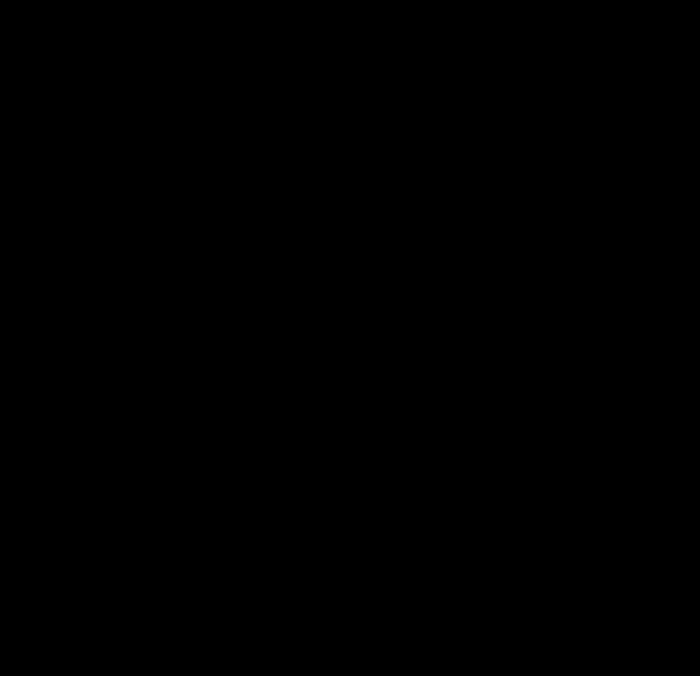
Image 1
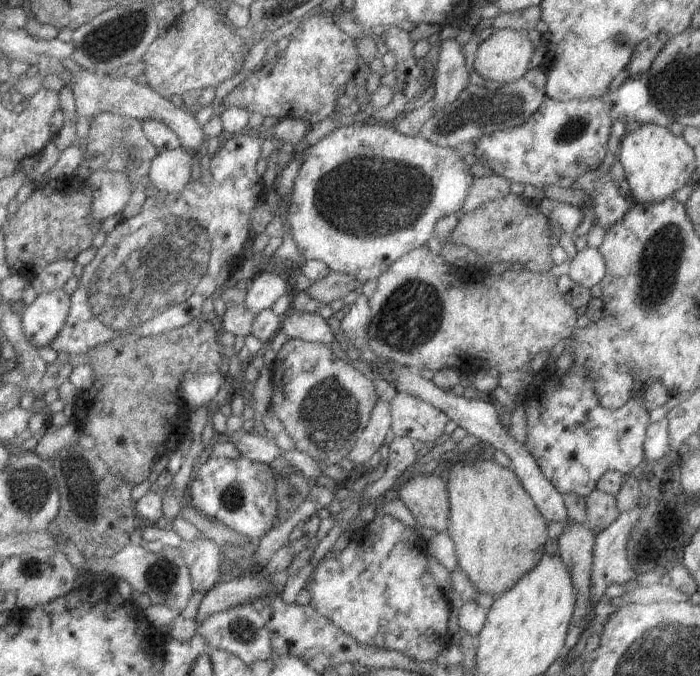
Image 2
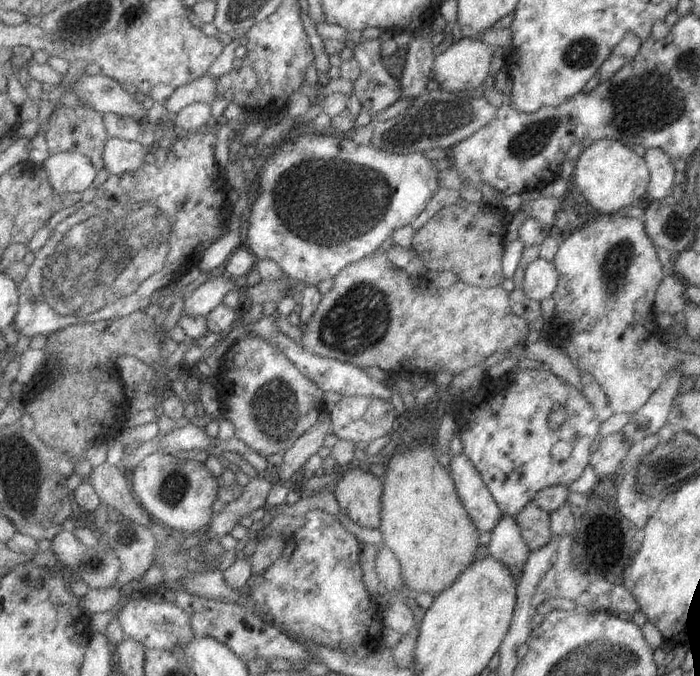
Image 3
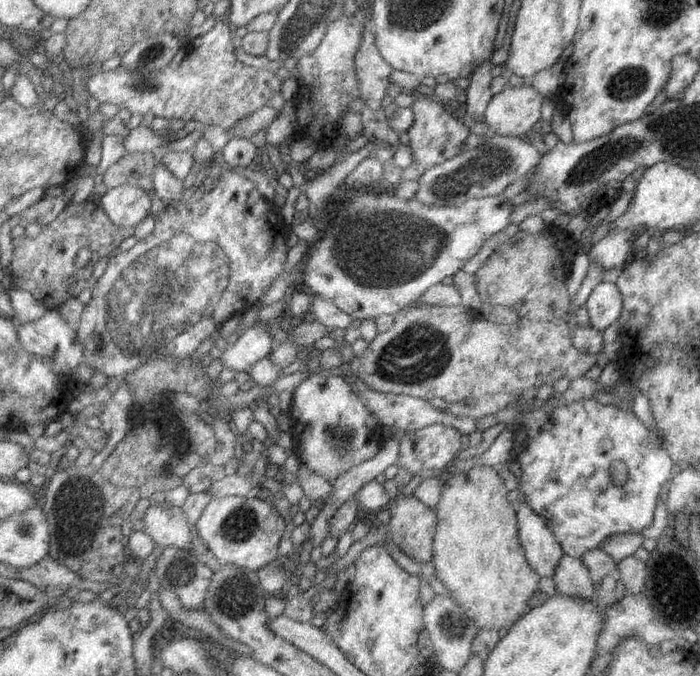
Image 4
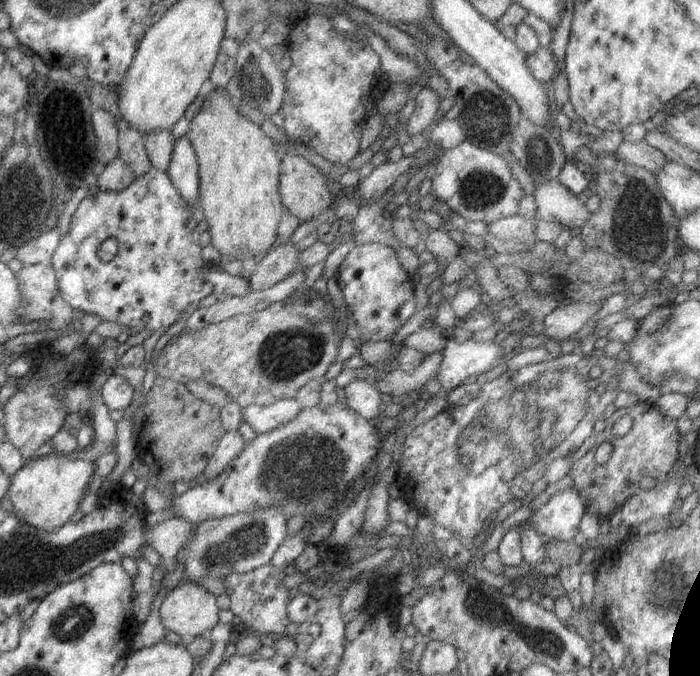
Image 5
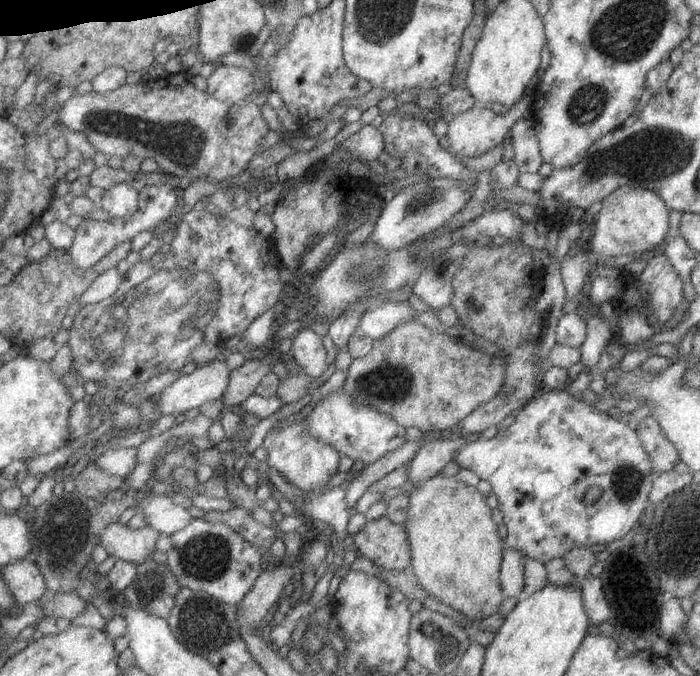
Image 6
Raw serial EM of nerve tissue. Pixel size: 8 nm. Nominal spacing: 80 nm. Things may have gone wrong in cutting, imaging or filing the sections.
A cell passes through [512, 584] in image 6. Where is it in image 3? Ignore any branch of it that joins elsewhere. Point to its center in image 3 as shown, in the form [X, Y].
[476, 499]

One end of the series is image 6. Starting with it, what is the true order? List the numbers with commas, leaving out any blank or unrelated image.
6, 5, 4, 3, 2

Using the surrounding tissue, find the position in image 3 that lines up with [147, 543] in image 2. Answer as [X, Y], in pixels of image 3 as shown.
[84, 532]

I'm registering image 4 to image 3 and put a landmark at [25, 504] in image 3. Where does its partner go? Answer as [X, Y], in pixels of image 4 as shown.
[79, 551]

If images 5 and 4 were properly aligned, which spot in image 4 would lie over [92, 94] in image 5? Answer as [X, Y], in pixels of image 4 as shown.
[646, 620]

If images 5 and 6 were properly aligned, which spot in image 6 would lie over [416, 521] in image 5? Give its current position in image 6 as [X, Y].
[257, 222]

